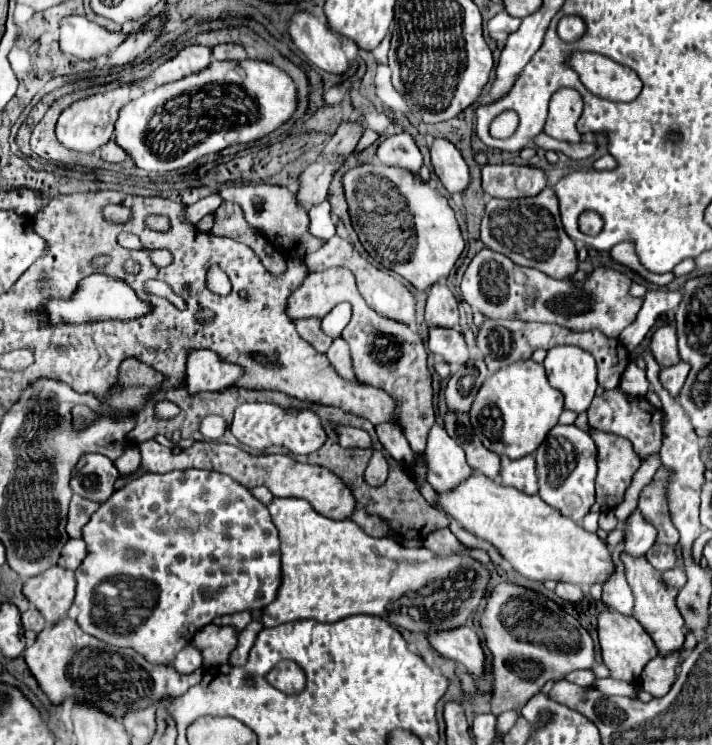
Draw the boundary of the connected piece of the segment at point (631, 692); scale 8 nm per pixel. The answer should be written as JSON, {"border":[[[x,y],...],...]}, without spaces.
{"border":[[[614,678],[596,680],[594,686],[602,694],[608,694],[608,696],[630,696],[630,698],[636,698],[638,692],[640,692],[638,684],[634,684],[634,682],[620,682],[620,680],[614,680]]]}

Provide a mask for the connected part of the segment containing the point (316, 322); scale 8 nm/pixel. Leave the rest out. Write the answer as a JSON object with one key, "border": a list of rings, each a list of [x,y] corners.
{"border":[[[308,318],[308,320],[296,320],[294,324],[296,324],[298,334],[300,334],[306,342],[310,342],[318,352],[324,354],[324,352],[330,348],[332,338],[324,334],[321,322],[322,320],[320,318]]]}

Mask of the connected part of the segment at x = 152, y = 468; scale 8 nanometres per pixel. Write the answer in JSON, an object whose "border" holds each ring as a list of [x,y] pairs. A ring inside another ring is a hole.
{"border":[[[146,440],[138,444],[142,452],[142,466],[148,468],[148,472],[170,472],[170,470],[186,470],[186,468],[204,468],[204,470],[216,470],[222,474],[232,476],[240,484],[248,488],[256,486],[268,486],[274,496],[296,496],[302,500],[308,500],[320,514],[332,518],[332,520],[348,520],[356,508],[356,498],[344,482],[330,472],[328,468],[322,466],[310,466],[296,462],[288,456],[278,456],[278,454],[248,454],[238,446],[232,444],[222,444],[222,442],[196,442],[194,446],[182,450],[182,452],[172,452],[166,446],[160,446],[154,440]]]}

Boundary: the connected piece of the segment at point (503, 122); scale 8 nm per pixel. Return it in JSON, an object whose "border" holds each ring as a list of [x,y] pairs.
{"border":[[[504,112],[500,116],[496,116],[490,124],[490,132],[494,134],[494,138],[510,138],[516,132],[518,126],[518,118],[512,112]]]}

